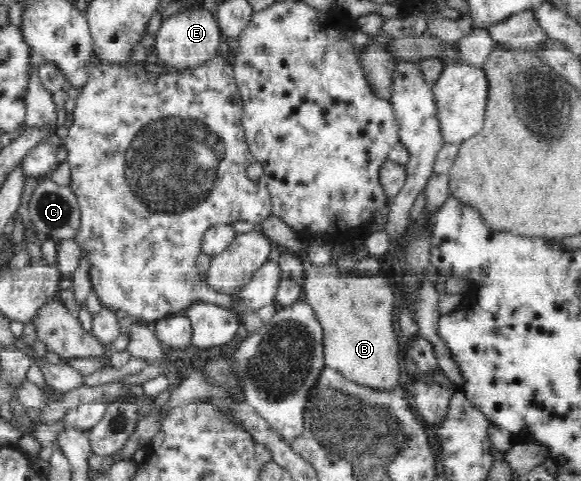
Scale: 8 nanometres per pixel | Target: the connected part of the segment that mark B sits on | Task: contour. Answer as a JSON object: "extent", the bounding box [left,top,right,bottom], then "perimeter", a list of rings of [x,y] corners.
{"extent":[303,261,404,391],"perimeter":[[[308,261],[303,263],[304,271],[305,271],[305,281],[303,283],[304,287],[304,299],[307,300],[308,304],[323,329],[323,346],[324,346],[324,361],[325,367],[330,368],[331,370],[336,370],[338,373],[342,374],[342,377],[346,378],[348,382],[354,382],[355,385],[360,385],[362,387],[367,387],[367,389],[372,389],[374,391],[394,391],[400,386],[400,377],[401,374],[404,372],[404,367],[402,361],[398,359],[398,355],[400,355],[400,343],[398,342],[398,336],[394,332],[394,325],[392,324],[392,319],[394,319],[394,307],[398,302],[398,287],[388,281],[388,277],[385,277],[381,274],[376,274],[372,276],[368,275],[360,275],[356,270],[353,272],[344,272],[344,270],[340,270],[340,265],[336,261],[329,261],[322,267],[316,266],[314,263]]]}

